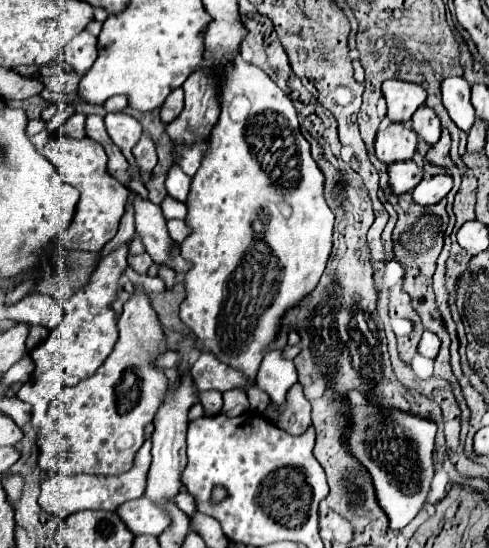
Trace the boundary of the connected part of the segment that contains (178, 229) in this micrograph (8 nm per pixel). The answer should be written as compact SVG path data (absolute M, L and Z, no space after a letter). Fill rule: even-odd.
M170 220L168 222L168 232L170 232L170 238L176 242L176 244L182 244L188 236L190 236L190 228L186 226L186 222L182 220Z

